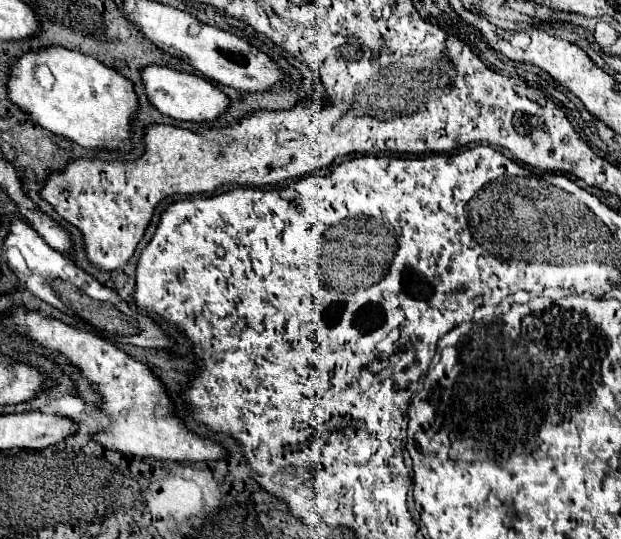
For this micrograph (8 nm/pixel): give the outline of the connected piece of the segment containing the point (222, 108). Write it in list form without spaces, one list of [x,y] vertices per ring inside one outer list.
[[[150,65],[142,71],[142,81],[146,85],[146,93],[152,105],[166,117],[172,117],[178,121],[194,121],[194,123],[216,121],[230,107],[230,99],[220,91],[220,87],[200,75]]]

